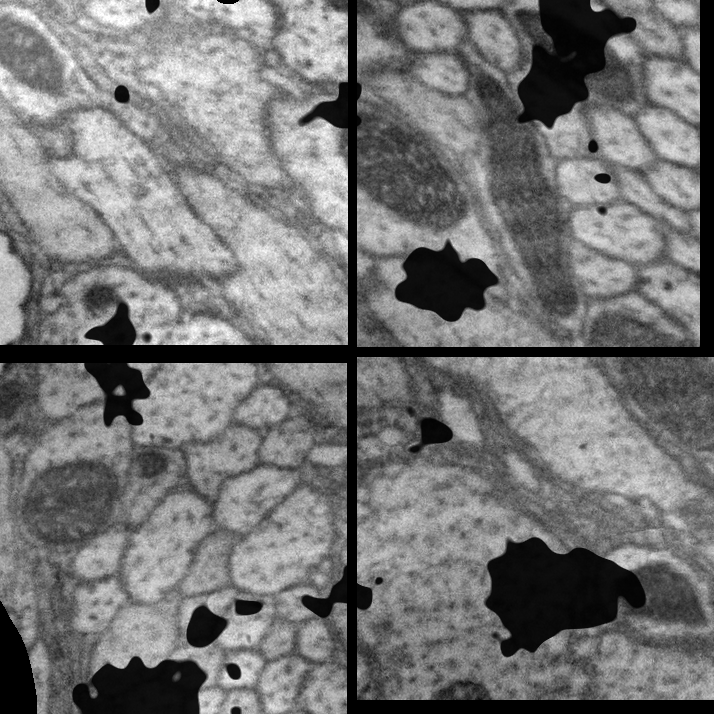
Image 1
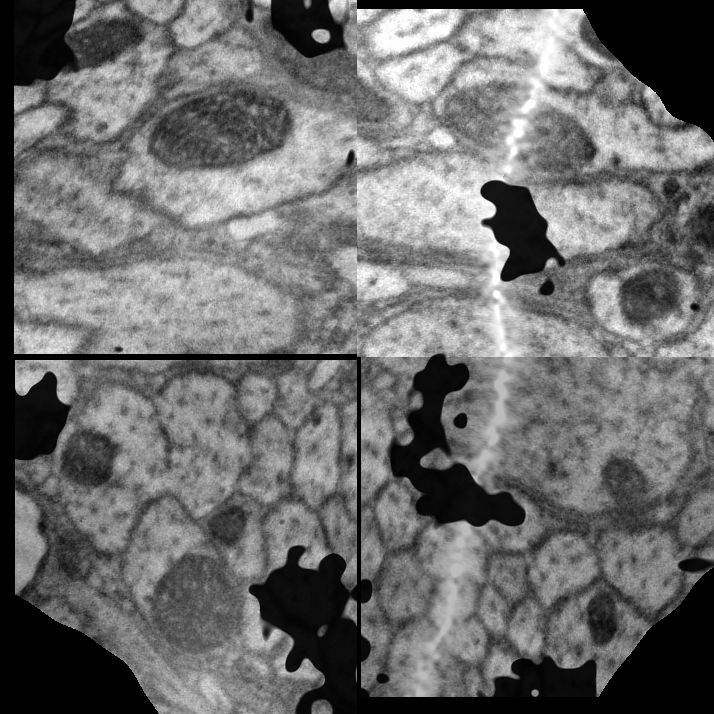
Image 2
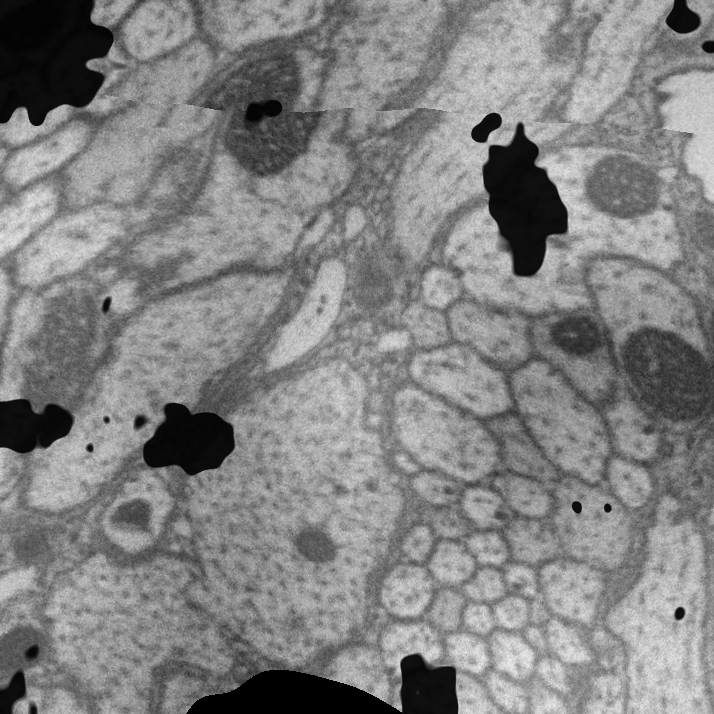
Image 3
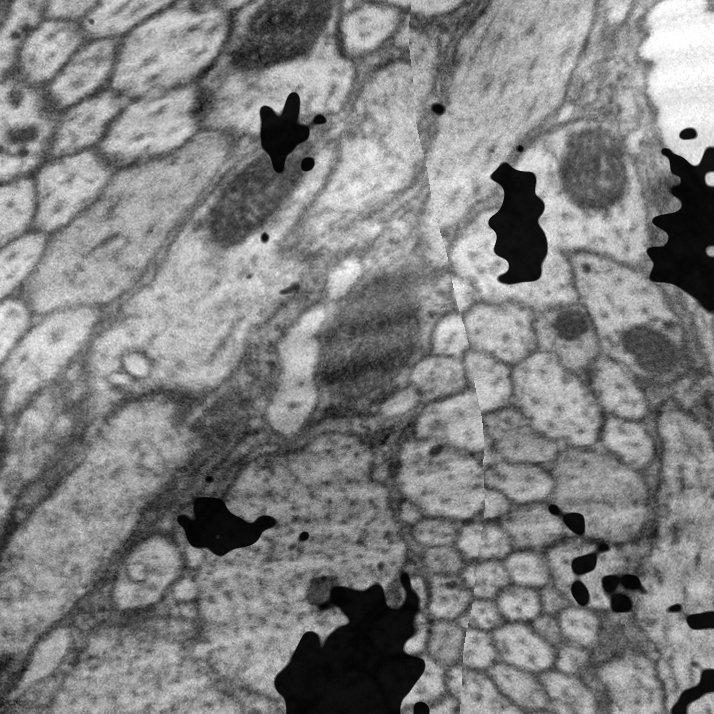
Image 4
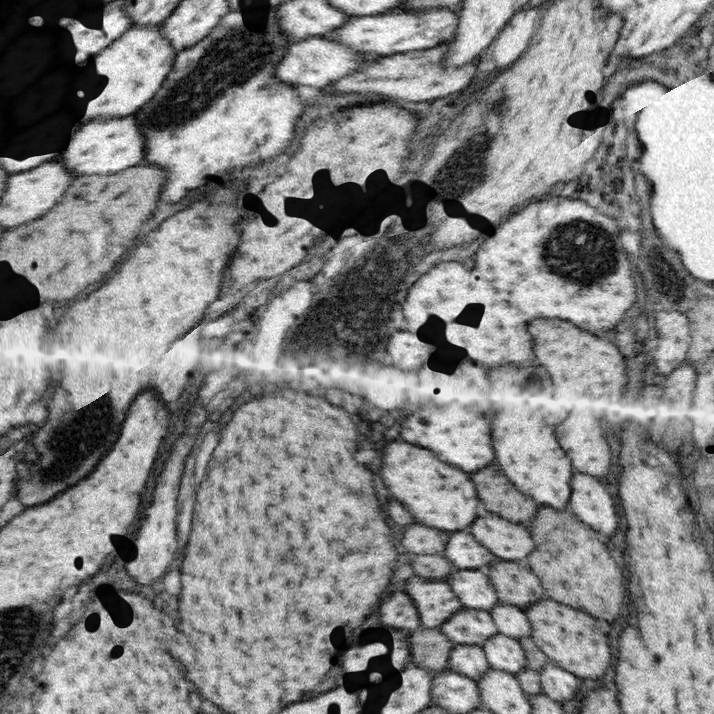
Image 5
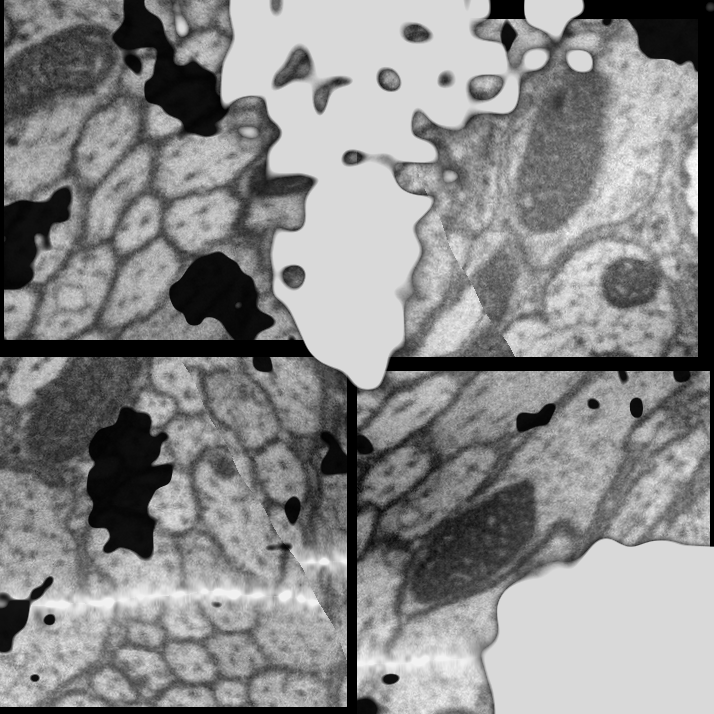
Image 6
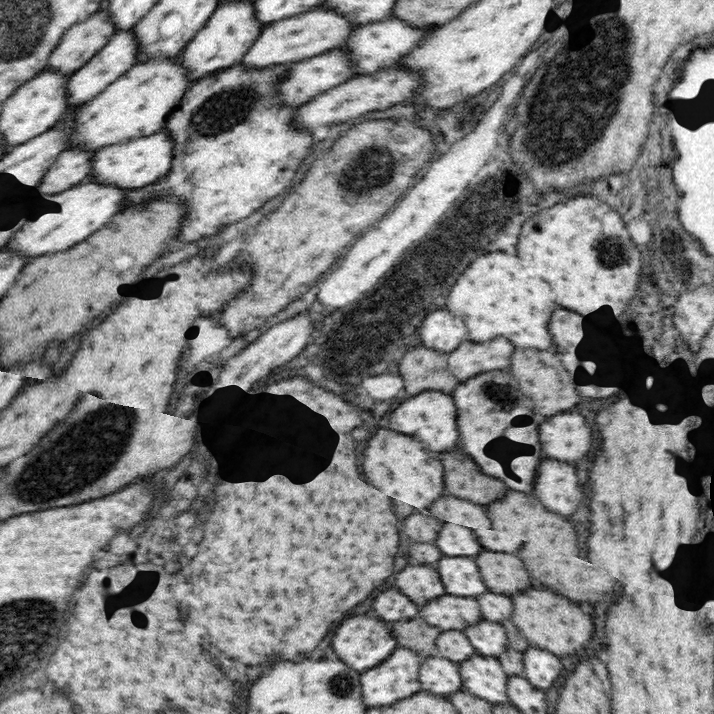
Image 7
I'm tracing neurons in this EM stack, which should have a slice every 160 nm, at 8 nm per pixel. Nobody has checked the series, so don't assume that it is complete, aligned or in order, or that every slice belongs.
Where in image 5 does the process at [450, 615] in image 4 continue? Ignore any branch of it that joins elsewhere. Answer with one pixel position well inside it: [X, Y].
[435, 601]

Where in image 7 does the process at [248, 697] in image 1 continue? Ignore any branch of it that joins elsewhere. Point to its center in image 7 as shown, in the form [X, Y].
[451, 614]

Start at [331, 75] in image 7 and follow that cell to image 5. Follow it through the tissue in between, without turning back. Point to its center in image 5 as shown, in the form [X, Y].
[314, 63]

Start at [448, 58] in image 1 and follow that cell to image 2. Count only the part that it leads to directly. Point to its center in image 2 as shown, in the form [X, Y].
[201, 16]

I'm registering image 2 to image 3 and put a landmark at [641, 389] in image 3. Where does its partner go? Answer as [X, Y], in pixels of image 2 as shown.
[227, 587]

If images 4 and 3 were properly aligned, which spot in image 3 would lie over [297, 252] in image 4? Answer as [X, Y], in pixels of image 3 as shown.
[322, 183]

